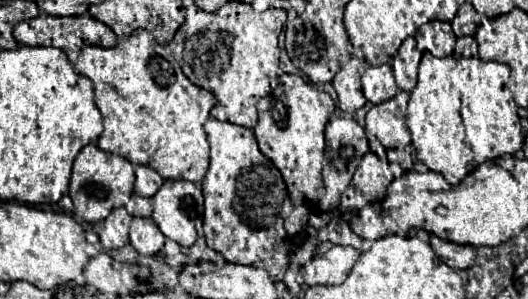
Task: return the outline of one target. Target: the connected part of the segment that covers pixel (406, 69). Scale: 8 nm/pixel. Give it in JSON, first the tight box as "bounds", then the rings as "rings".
{"bounds":[392,38,420,92],"rings":[[[406,38],[398,52],[392,56],[392,72],[394,72],[394,80],[396,80],[396,88],[398,90],[404,90],[404,92],[410,92],[416,82],[418,82],[418,74],[416,74],[416,68],[418,68],[418,62],[420,62],[420,52],[414,44],[414,38]]]}

